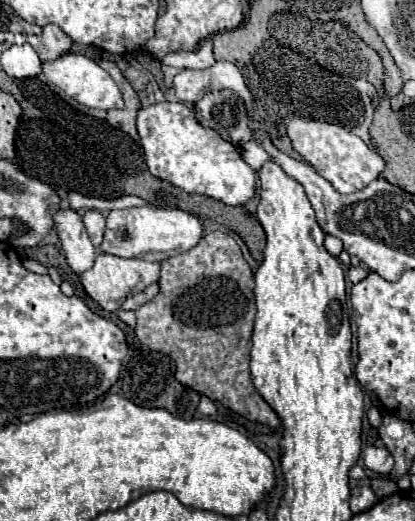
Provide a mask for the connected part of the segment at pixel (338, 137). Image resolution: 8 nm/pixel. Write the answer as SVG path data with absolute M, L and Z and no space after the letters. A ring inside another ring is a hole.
M293 116L291 122L287 124L287 134L291 138L293 150L301 154L303 160L311 164L315 172L323 176L327 182L331 182L331 186L341 194L351 194L365 188L385 170L385 162L375 152L375 148L367 146L359 136L351 134L339 124L321 122L321 120L305 120L305 118Z

